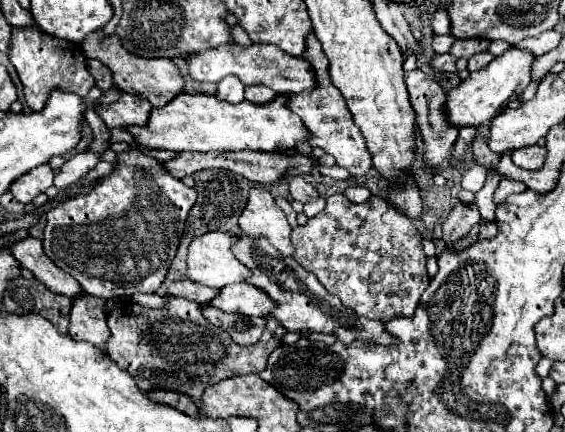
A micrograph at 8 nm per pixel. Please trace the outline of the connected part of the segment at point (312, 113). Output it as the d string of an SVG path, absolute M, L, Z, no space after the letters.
M314 32L310 36L306 36L306 50L304 50L302 58L308 60L314 68L316 88L314 90L304 90L300 94L286 94L288 108L292 108L292 112L296 112L302 118L306 130L310 132L310 138L308 138L310 146L322 148L326 154L334 156L336 164L340 164L342 168L346 168L354 176L366 176L372 168L372 156L366 148L366 140L364 140L362 132L352 122L352 116L350 116L350 110L346 106L346 100L344 100L342 92L330 80L328 58L326 58L326 54L322 50L322 44L320 44L320 40L316 38Z

